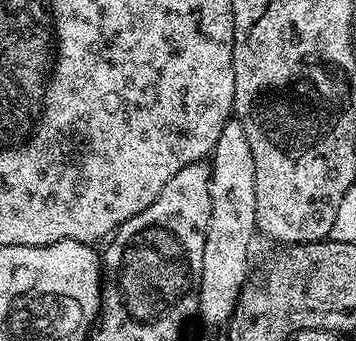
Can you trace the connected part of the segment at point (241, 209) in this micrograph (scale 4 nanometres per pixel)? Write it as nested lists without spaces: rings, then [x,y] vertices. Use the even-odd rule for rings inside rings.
[[[231,118],[220,132],[217,144],[208,160],[210,166],[210,193],[212,218],[204,238],[204,266],[198,287],[198,316],[215,316],[222,322],[229,321],[238,301],[243,284],[247,283],[246,271],[250,268],[250,243],[256,237],[256,162],[252,146],[244,133],[243,124]]]

